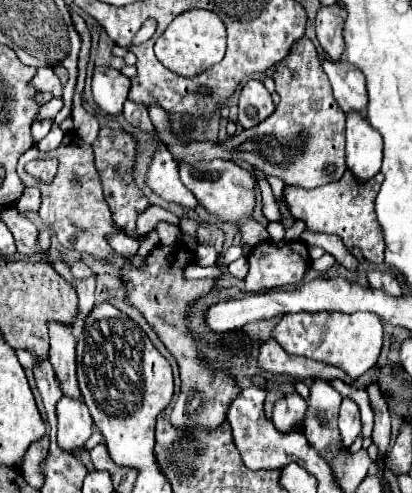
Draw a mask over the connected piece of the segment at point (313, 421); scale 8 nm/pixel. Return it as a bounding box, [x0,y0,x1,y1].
[304,380,350,464]

